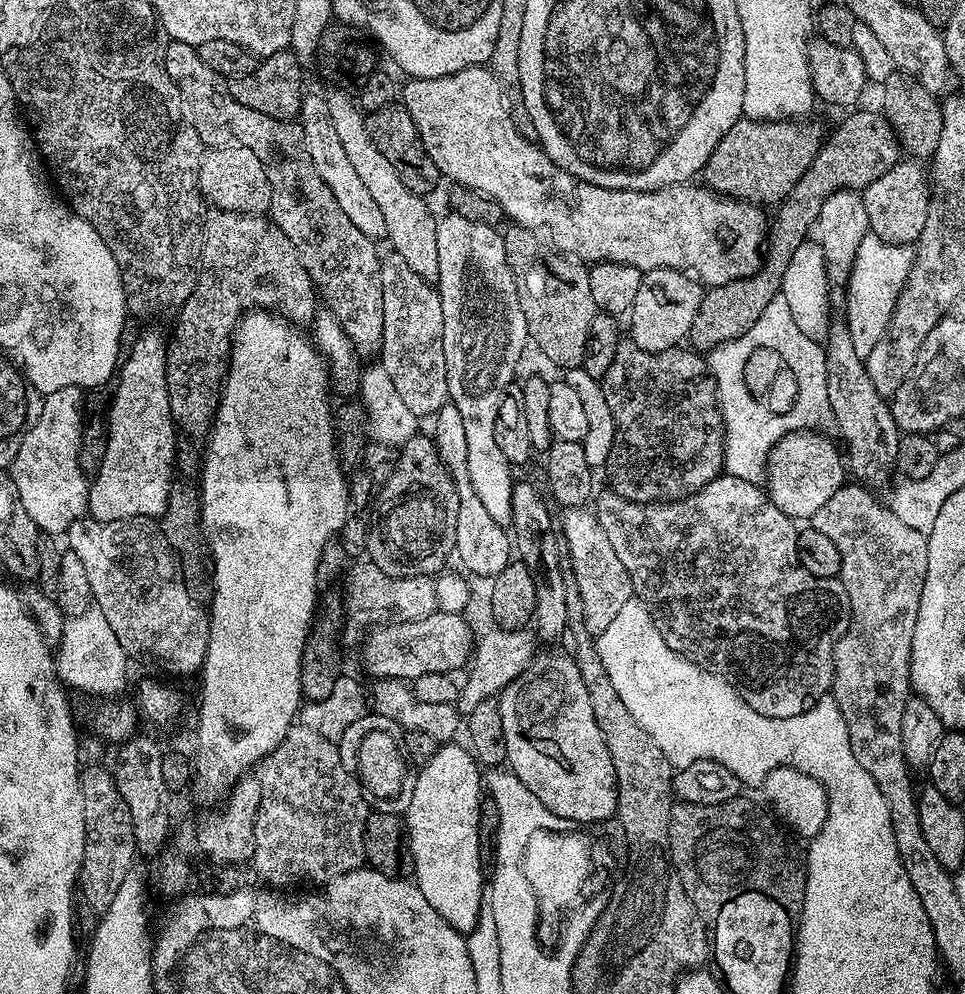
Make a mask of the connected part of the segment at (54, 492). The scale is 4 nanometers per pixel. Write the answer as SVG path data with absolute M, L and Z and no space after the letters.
M83 388L47 393L42 399L42 414L26 438L22 438L22 446L10 469L10 483L41 533L67 533L72 523L88 510L90 480L80 465L80 442L86 436L84 416L80 413L83 396L86 396Z

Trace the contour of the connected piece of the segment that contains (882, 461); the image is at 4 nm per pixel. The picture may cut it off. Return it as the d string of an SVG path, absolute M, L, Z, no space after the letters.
M833 323L826 333L826 374L828 375L828 401L832 407L834 424L840 427L844 439L846 464L857 481L869 482L896 463L902 431L892 417L889 401L874 390L870 374L864 368L865 357L854 350L854 338L850 338L847 323Z

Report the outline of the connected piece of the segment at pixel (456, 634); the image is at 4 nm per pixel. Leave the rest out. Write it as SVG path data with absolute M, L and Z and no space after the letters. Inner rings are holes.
M437 610L434 614L418 618L414 622L373 627L363 637L365 670L376 680L400 682L417 680L422 674L456 674L456 671L465 663L464 668L470 660L470 628L464 618L459 612Z

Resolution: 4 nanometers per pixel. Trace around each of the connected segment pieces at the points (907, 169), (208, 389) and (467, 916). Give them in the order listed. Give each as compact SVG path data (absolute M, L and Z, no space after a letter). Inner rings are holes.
M911 158L901 159L900 163L886 170L882 178L863 188L862 195L871 235L888 244L915 245L922 234L922 226L926 226L932 205L930 176L923 163Z
M237 212L234 216L215 215L212 220L209 220L207 227L207 249L204 252L204 270L203 276L200 279L200 286L192 296L190 301L180 305L180 317L178 318L178 331L176 331L176 338L167 343L168 345L168 397L170 398L170 410L172 411L172 423L176 425L181 433L184 432L188 436L200 436L200 438L207 437L213 420L216 418L217 401L214 397L218 392L218 384L212 380L204 380L204 372L200 368L196 368L196 345L199 342L204 344L222 344L224 345L232 338L236 330L236 325L240 322L240 317L253 311L263 310L271 312L280 317L281 320L286 320L290 324L297 326L311 325L313 320L318 315L318 292L312 283L310 274L306 270L306 266L302 266L302 262L298 258L298 250L294 250L293 244L290 243L290 238L286 238L286 234L282 234L282 230L264 214L253 214L251 212Z
M444 742L436 753L416 773L414 794L406 813L408 849L412 855L412 872L418 890L454 926L454 930L469 933L480 917L480 907L486 898L486 872L480 862L480 801L482 772L471 751L460 742Z

